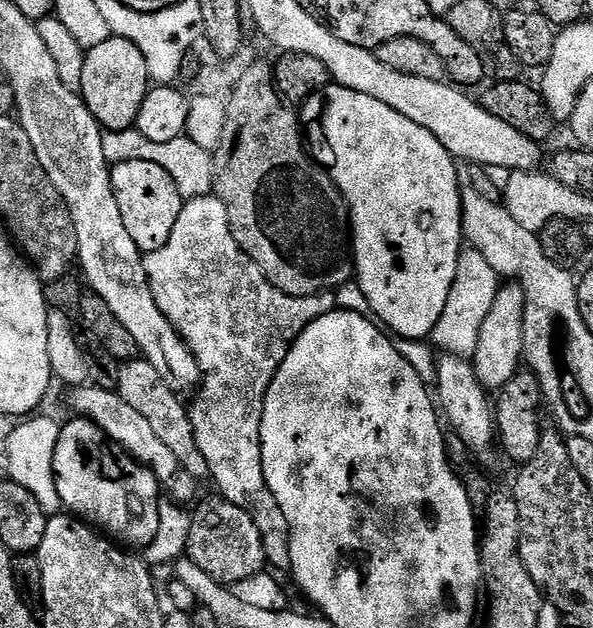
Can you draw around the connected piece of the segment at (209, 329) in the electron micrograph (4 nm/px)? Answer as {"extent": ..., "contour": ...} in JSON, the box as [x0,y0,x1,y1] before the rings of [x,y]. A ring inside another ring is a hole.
{"extent":[144,194,337,570],"contour":[[[213,194],[185,201],[180,218],[176,218],[176,226],[172,226],[172,238],[168,238],[160,250],[145,253],[144,259],[146,277],[152,286],[156,306],[160,306],[160,314],[172,322],[180,338],[189,346],[201,372],[200,387],[196,392],[198,401],[194,405],[191,403],[188,411],[192,430],[196,434],[196,446],[200,446],[200,454],[204,454],[204,462],[208,462],[209,479],[214,480],[218,487],[215,488],[217,495],[245,508],[252,522],[256,522],[267,561],[282,570],[289,569],[290,531],[284,510],[280,510],[280,502],[276,502],[264,478],[260,422],[264,414],[264,398],[276,370],[302,331],[318,316],[337,309],[334,292],[327,290],[319,292],[317,296],[289,296],[272,286],[260,266],[256,266],[256,262],[244,254],[236,238],[232,238],[228,210],[224,202],[220,202],[220,198]]]}

